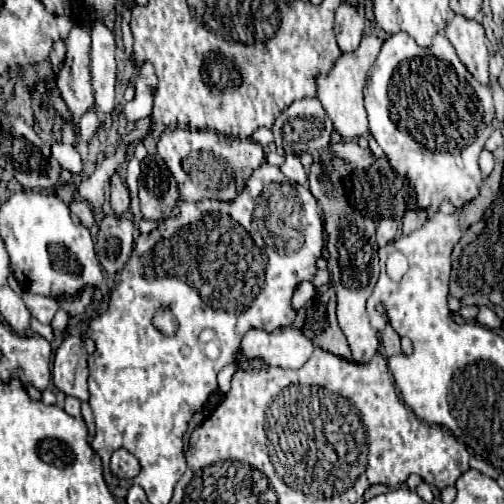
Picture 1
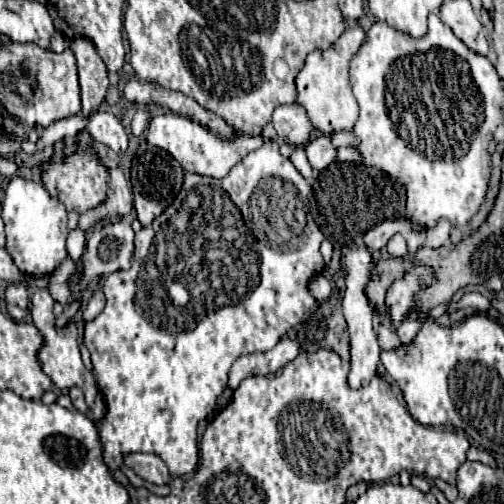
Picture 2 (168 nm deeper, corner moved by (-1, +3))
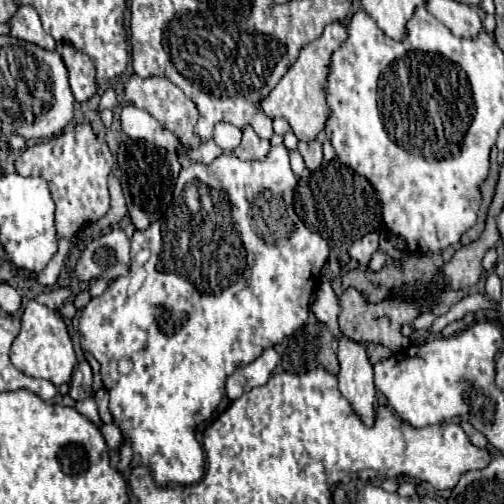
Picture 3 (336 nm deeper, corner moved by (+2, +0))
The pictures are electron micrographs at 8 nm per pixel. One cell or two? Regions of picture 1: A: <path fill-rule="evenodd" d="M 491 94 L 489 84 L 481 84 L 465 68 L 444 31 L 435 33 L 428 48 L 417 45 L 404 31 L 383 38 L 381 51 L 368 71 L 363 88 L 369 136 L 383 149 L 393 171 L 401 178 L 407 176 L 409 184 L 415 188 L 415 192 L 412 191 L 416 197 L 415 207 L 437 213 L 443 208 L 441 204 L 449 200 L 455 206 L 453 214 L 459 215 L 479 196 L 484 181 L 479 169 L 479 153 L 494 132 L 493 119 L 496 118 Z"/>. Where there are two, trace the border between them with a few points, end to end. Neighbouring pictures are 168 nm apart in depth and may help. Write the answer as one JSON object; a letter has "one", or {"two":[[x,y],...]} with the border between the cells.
{"A":"one"}

